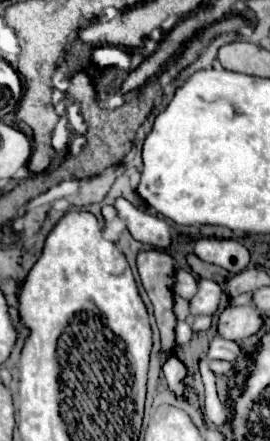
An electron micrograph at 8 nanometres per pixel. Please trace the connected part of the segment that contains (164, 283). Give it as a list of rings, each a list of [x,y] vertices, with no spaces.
[[[149,250],[149,252],[139,252],[137,268],[143,288],[149,294],[155,308],[155,320],[161,332],[163,352],[169,352],[175,344],[173,284],[175,284],[177,266],[169,254],[161,250]]]

